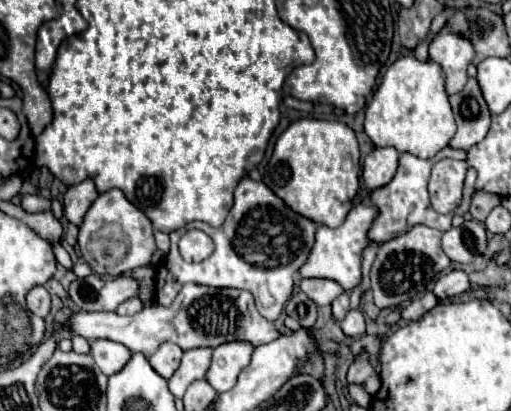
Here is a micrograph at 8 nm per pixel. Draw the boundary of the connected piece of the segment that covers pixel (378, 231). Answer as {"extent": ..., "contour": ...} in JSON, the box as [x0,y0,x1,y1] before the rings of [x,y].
{"extent":[367,148,475,242],"contour":[[[443,148],[441,152],[437,152],[433,158],[429,160],[421,160],[413,154],[401,154],[399,156],[399,168],[397,168],[397,174],[393,176],[393,180],[377,190],[373,190],[369,194],[369,204],[373,208],[377,208],[377,216],[367,232],[367,238],[371,242],[387,242],[387,240],[393,240],[395,236],[411,230],[415,224],[427,224],[431,228],[437,228],[437,230],[449,230],[451,228],[451,218],[455,214],[463,216],[467,210],[469,210],[469,202],[471,202],[471,196],[475,192],[475,170],[469,168],[469,176],[465,180],[465,188],[463,188],[463,202],[449,214],[437,214],[429,202],[429,192],[427,192],[427,182],[429,182],[429,172],[431,172],[431,166],[443,158],[455,158],[455,160],[465,160],[467,158],[467,152],[463,150],[455,150],[455,148]]]}

